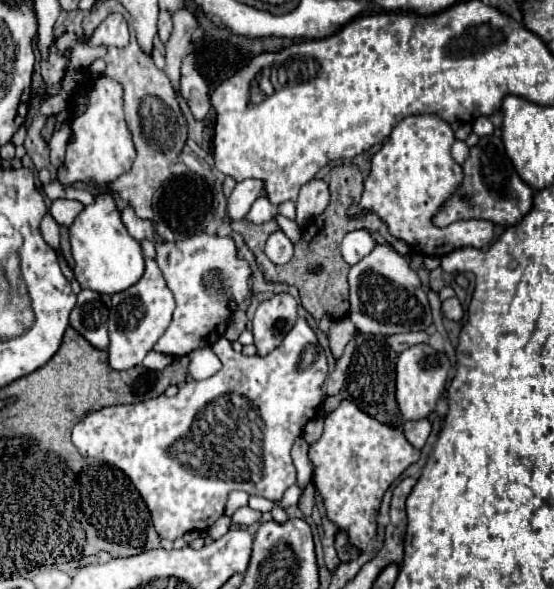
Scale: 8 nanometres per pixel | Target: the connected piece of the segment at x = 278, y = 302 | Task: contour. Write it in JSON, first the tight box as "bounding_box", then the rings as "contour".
{"bounding_box":[252,293,298,355],"contour":[[[278,293],[262,301],[252,319],[252,333],[258,355],[266,355],[278,347],[286,333],[294,327],[296,319],[298,301],[290,293]]]}

